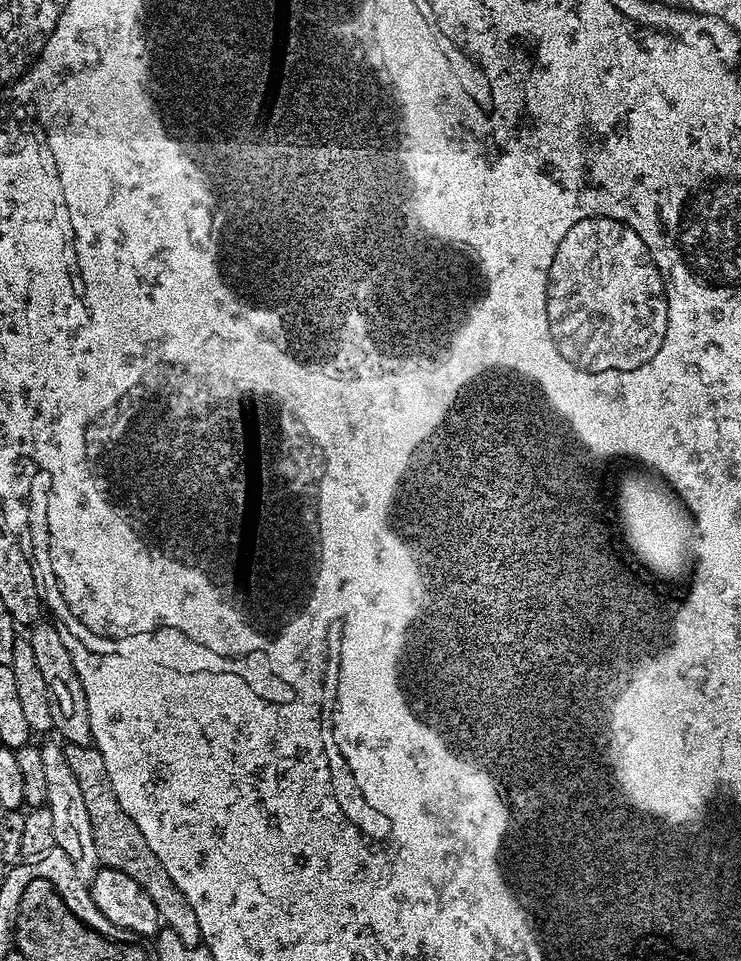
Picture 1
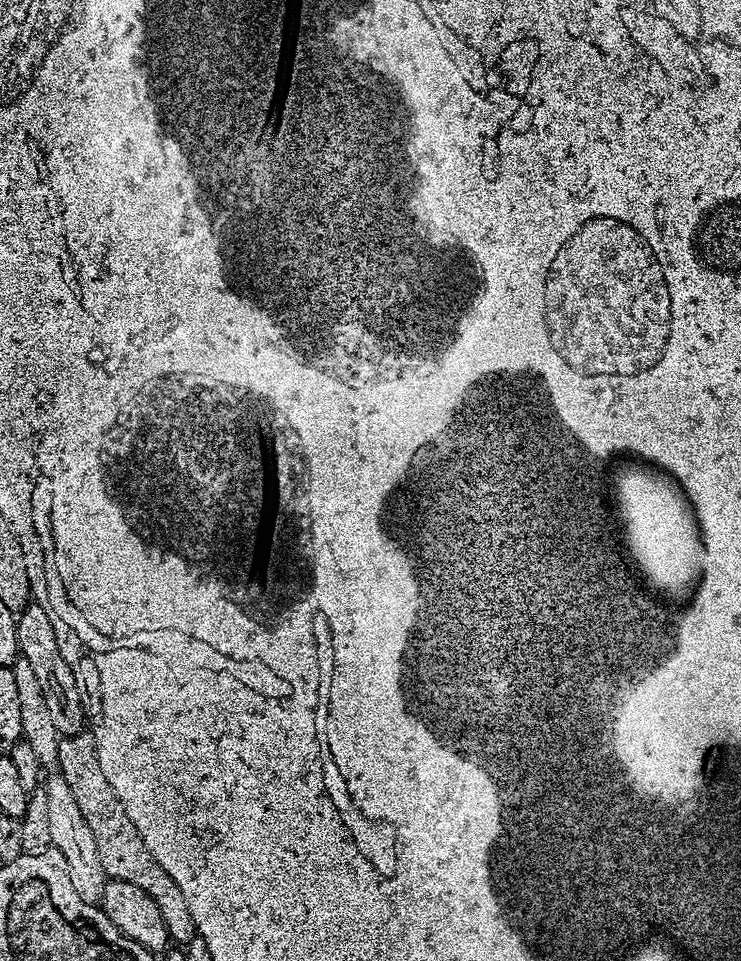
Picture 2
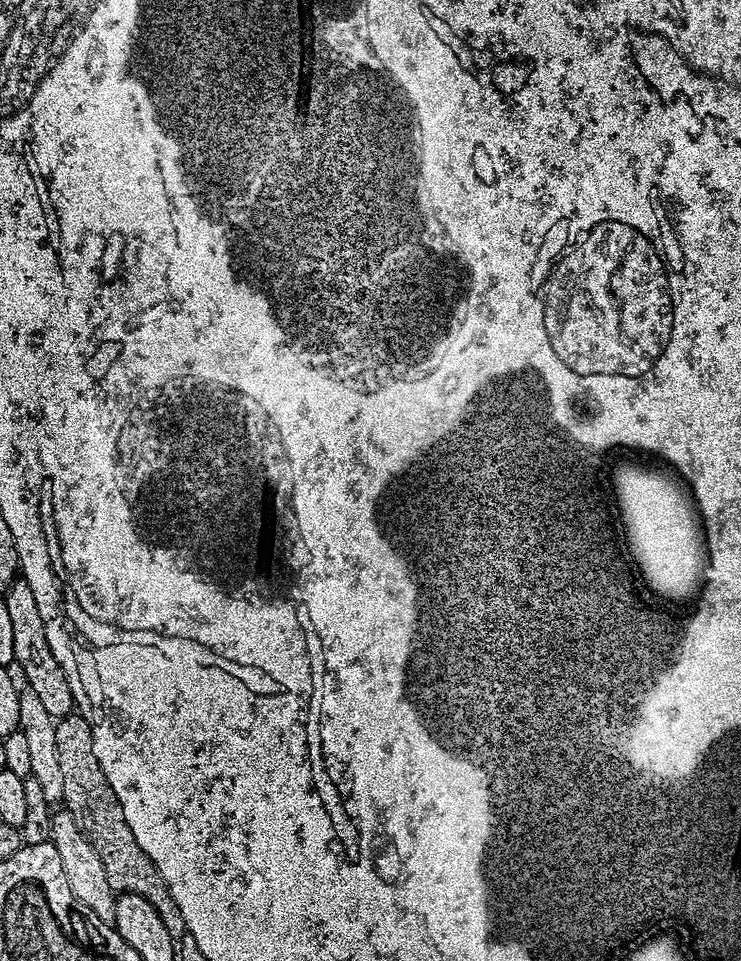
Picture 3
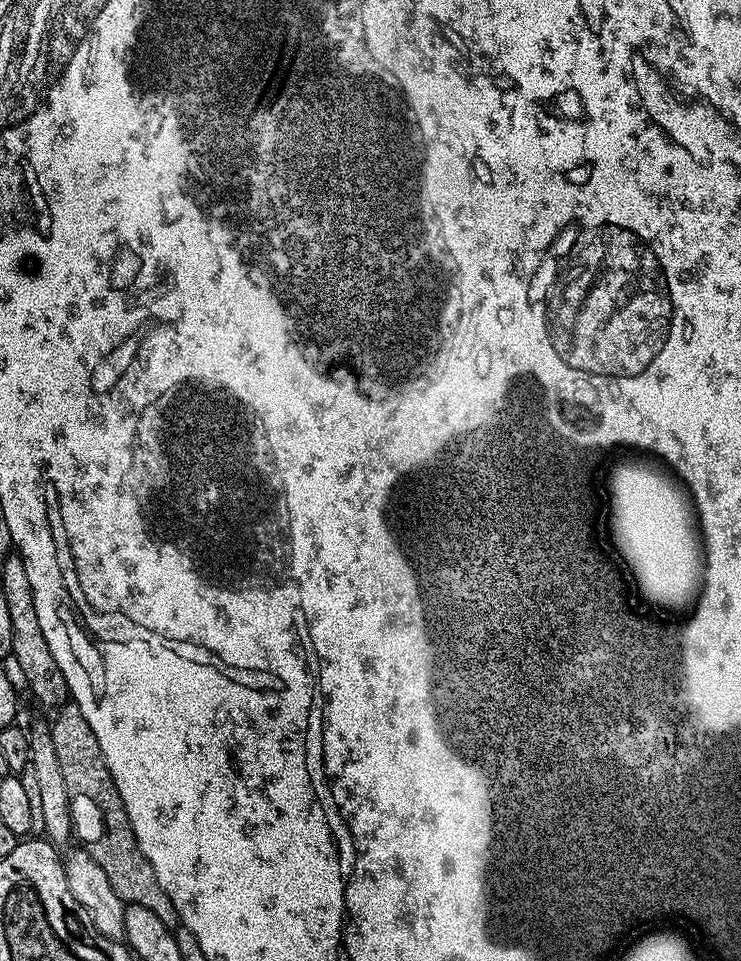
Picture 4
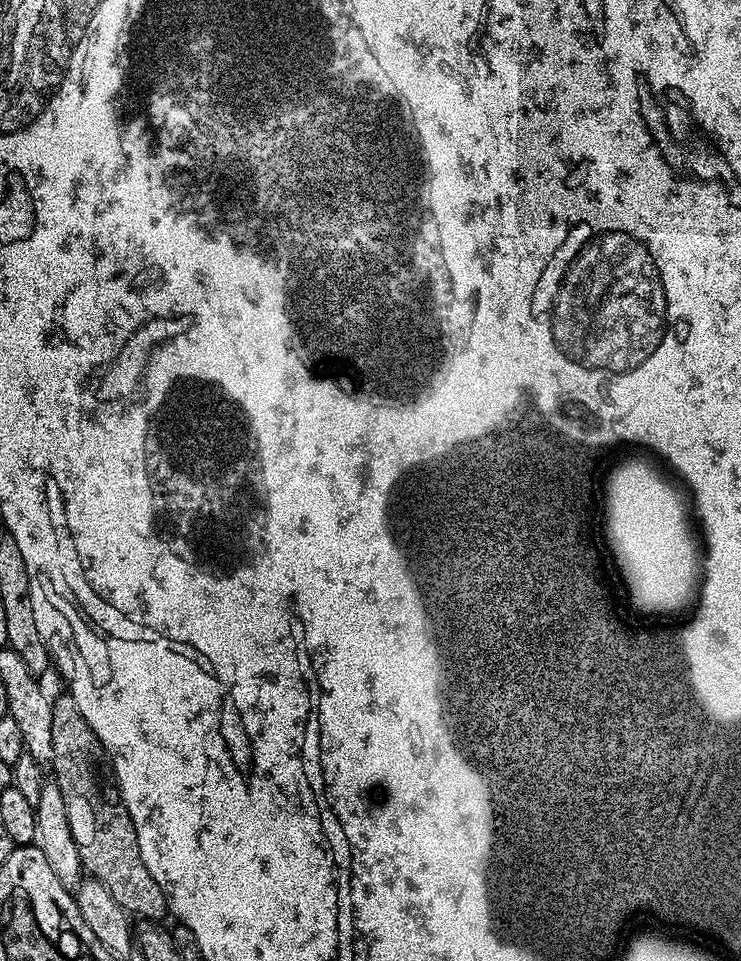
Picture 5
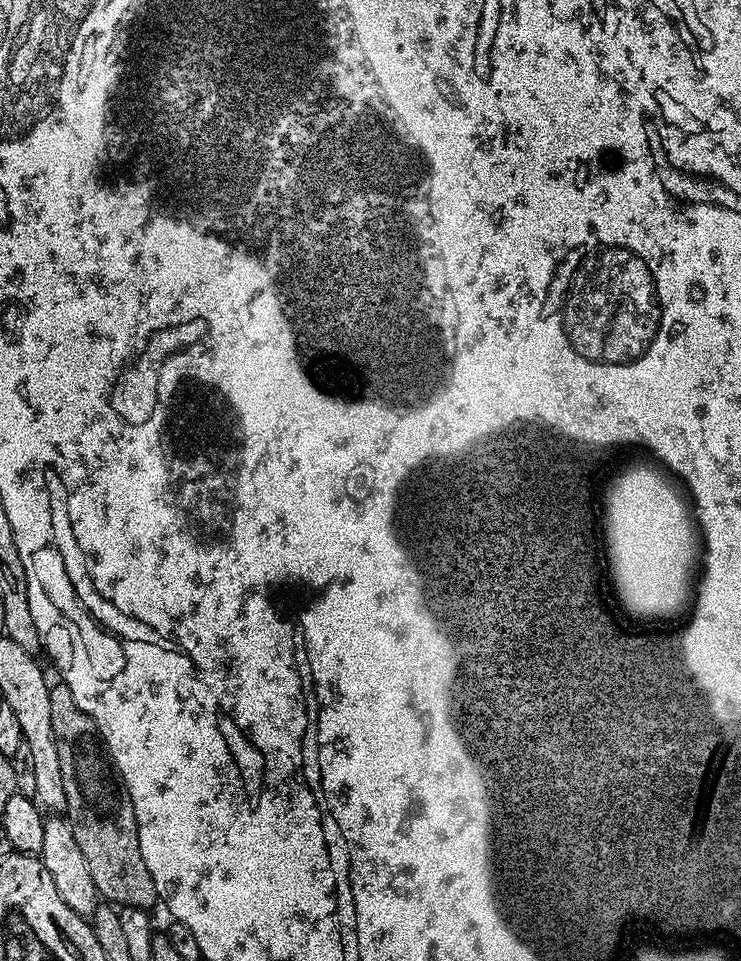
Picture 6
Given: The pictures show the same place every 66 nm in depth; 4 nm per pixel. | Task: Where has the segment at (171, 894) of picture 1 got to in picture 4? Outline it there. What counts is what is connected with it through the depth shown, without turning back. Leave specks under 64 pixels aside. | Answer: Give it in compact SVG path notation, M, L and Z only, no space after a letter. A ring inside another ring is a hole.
M71 702L60 705L55 716L56 721L51 721L50 727L54 751L58 753L58 766L62 766L62 779L66 782L66 794L70 794L75 839L80 839L82 848L102 866L111 889L125 905L146 906L146 910L154 910L168 928L175 929L178 917L174 902L170 902L166 890L162 890L162 882L158 882L154 866L150 866L146 854L142 854L138 846L126 806L118 794L118 786L114 786L114 778L104 761L102 746L98 746L98 738L94 738L94 730L90 730L90 722L86 722L82 710Z

